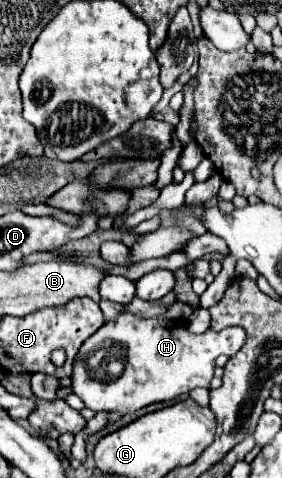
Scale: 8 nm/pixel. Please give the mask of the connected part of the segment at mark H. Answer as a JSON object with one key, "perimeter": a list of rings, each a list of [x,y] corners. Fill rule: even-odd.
{"perimeter":[[[119,313],[115,321],[107,321],[79,349],[71,377],[73,391],[95,413],[119,411],[129,415],[153,403],[173,401],[195,387],[209,387],[215,359],[221,353],[233,357],[243,341],[245,331],[241,327],[227,327],[219,333],[207,329],[203,335],[195,335],[167,315],[145,319]]]}

